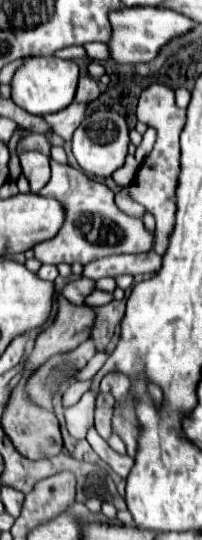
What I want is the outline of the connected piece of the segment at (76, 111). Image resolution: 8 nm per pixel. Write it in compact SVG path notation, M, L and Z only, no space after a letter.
M73 102L69 104L67 108L55 112L55 114L47 114L43 116L43 120L51 126L51 130L55 134L59 134L63 140L71 140L73 136L73 130L81 124L85 116L85 104L79 104L79 102Z

